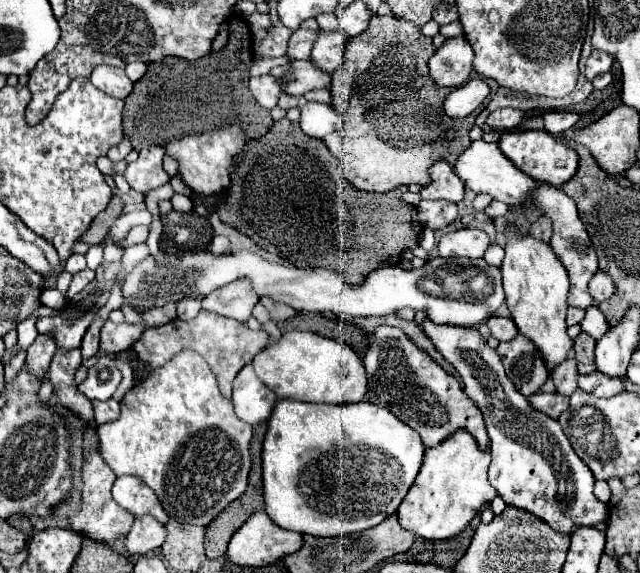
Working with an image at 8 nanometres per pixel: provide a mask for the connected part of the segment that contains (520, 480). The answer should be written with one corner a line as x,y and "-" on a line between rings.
424,320
422,328
440,354
458,370
466,394
470,394
486,418
492,448
488,478
506,504
536,514
562,534
570,534
576,526
594,526
606,520
608,506
592,494
594,476
574,454
558,420
532,408
528,398
514,388
514,382
510,382
504,372
500,356
480,338
478,330
434,326
430,320

